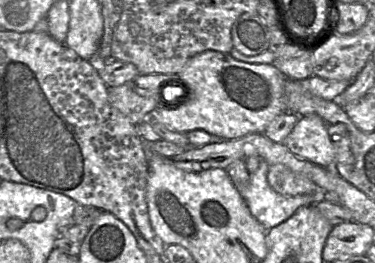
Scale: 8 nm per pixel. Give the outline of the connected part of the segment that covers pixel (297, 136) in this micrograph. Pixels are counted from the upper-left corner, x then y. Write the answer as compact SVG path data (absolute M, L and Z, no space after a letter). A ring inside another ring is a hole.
M316 114L300 116L285 139L295 156L322 167L336 164L336 152L325 121Z

